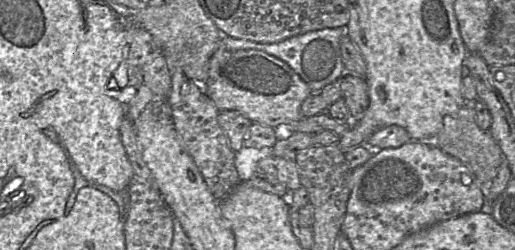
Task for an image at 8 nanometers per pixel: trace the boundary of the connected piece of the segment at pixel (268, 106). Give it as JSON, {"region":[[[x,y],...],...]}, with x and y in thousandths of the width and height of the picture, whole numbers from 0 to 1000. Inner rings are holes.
{"region":[[[425,192],[406,240],[404,296],[406,296],[404,316],[394,348],[402,380],[417,412],[425,444],[458,440],[474,456],[487,488],[507,492],[532,516],[555,516],[553,504],[565,504],[577,492],[583,476],[586,476],[588,468],[583,444],[584,420],[588,404],[600,380],[606,376],[606,364],[602,360],[598,340],[551,244],[530,220],[522,220],[520,212],[507,200],[495,196],[443,200],[439,192]]]}

